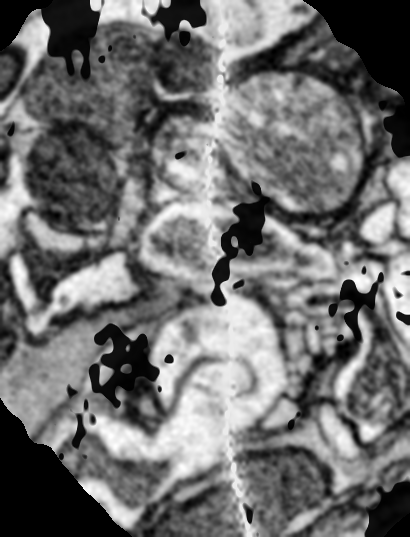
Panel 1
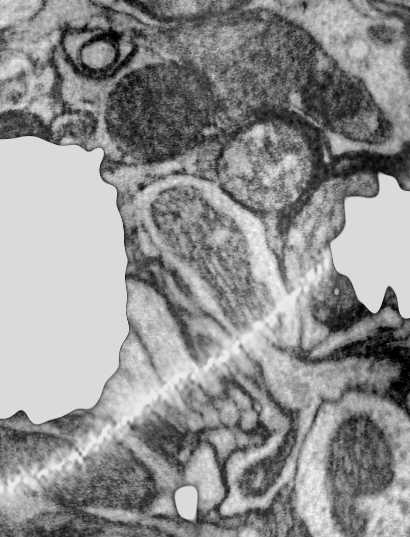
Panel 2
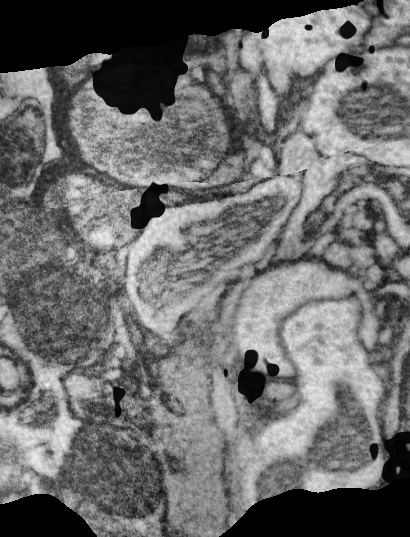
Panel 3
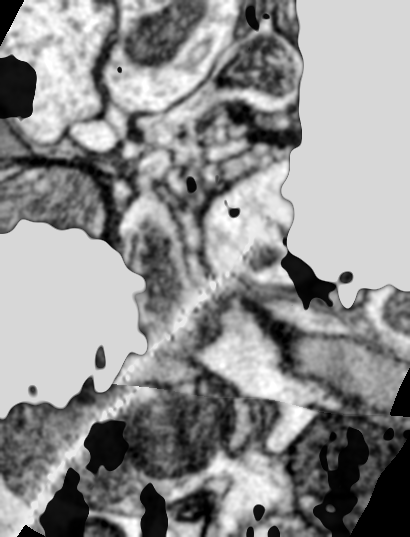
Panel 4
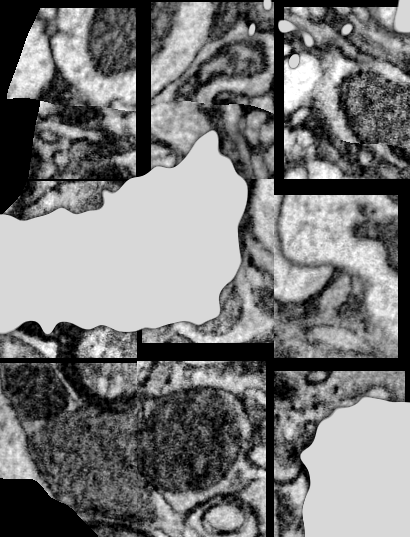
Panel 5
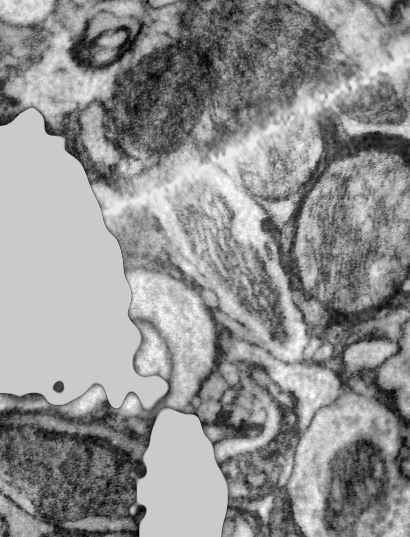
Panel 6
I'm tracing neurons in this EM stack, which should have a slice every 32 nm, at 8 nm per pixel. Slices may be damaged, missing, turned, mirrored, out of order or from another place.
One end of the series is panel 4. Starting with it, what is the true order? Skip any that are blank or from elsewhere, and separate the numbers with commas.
4, 1, 6, 3, 5, 2

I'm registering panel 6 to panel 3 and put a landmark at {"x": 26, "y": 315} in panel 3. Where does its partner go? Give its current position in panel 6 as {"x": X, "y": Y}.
{"x": 167, "y": 58}

